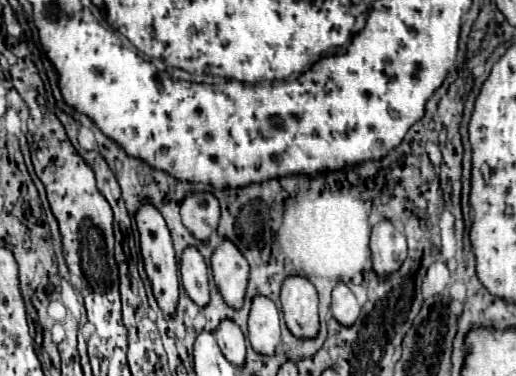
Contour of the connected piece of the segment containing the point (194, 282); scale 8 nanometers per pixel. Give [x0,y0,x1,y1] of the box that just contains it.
[181,246,209,304]

